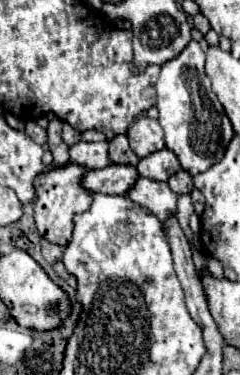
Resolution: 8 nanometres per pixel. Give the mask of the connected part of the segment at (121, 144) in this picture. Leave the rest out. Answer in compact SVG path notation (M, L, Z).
M117 134L109 142L109 158L115 164L129 164L129 166L135 166L139 162L137 154L129 148L129 142L127 142L125 134Z

